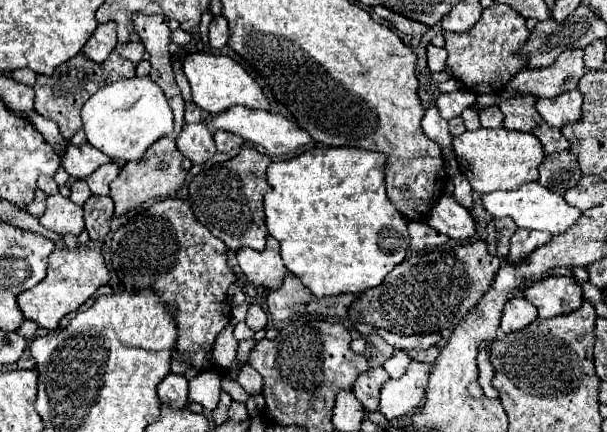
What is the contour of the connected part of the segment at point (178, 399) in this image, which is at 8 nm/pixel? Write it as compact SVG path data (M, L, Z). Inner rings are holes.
M166 375L166 379L158 385L158 399L164 405L170 405L174 409L186 407L188 399L188 379L184 375Z

